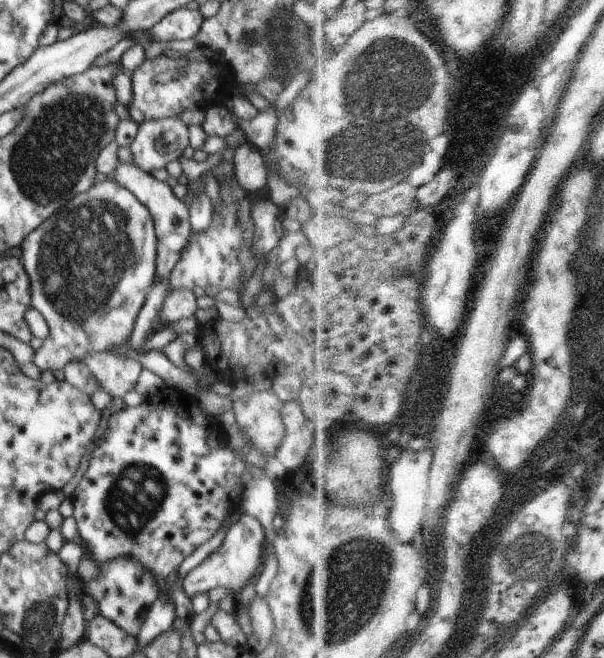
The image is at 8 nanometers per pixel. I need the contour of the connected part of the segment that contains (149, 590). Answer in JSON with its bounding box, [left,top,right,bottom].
[87,557,160,638]

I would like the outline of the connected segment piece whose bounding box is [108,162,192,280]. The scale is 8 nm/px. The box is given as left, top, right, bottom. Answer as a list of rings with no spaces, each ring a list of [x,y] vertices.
[[[119,162],[116,171],[108,178],[125,190],[132,192],[138,198],[138,201],[148,208],[157,239],[155,275],[169,280],[171,271],[178,263],[182,250],[192,236],[191,227],[189,226],[189,209],[185,207],[185,202],[176,198],[172,188],[169,188],[167,183],[159,182],[150,173],[144,173],[135,165],[126,165]]]

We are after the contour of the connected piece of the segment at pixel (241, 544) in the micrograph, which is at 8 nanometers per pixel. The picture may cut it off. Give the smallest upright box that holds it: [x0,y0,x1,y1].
[183,514,265,599]

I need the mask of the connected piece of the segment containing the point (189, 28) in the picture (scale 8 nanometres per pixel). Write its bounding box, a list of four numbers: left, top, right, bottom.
[147,8,203,42]

